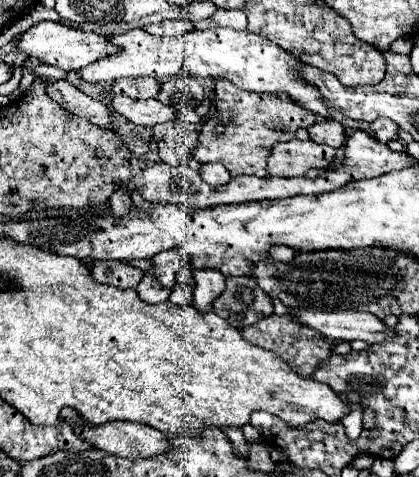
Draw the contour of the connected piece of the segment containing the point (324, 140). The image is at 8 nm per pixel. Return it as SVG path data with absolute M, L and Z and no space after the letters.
M318 120L316 124L312 124L308 128L310 138L318 144L328 144L332 148L342 148L344 140L346 140L346 132L344 126L336 120Z

